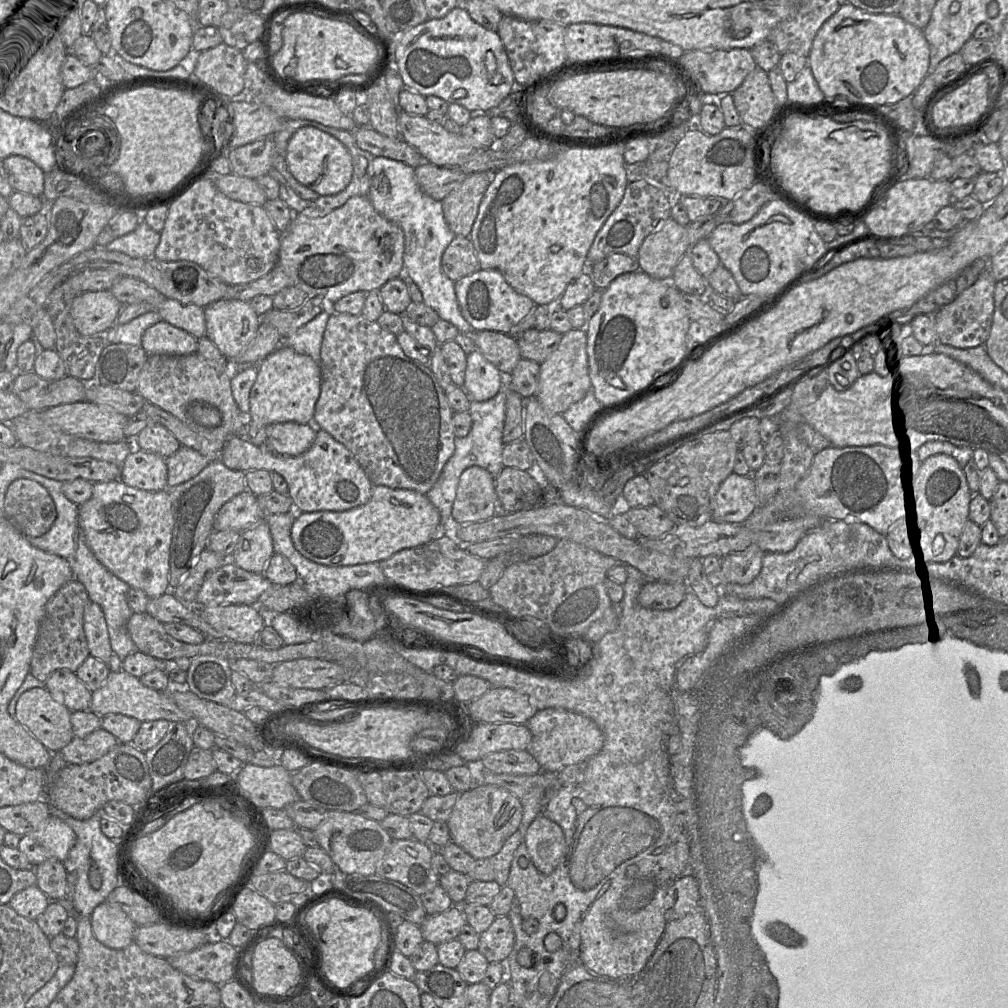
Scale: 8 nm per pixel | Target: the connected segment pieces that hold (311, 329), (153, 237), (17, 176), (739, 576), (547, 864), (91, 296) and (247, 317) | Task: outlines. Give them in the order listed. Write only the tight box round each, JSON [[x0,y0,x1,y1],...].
[[282,305,334,364],[105,219,160,258],[3,155,44,196],[721,545,765,585],[524,815,567,874],[70,290,122,335],[204,299,260,360]]

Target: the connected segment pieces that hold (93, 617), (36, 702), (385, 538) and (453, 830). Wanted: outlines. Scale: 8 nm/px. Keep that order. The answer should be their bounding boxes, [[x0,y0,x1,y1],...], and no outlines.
[[83,601,113,665],[16,688,74,753],[291,486,440,566],[447,785,522,859]]

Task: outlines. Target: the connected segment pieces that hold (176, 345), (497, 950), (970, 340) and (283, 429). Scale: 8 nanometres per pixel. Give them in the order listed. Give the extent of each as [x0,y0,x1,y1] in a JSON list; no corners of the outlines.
[[140,320,198,356],[478,916,515,962],[935,270,996,349],[266,422,318,456]]

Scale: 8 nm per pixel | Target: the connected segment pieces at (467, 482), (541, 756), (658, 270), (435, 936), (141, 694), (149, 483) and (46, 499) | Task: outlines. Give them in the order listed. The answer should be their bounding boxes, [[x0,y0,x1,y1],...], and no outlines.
[[452,466,498,524],[525,709,604,773],[637,218,689,280],[419,905,465,945],[90,670,191,722],[119,449,167,491],[4,478,56,537]]

